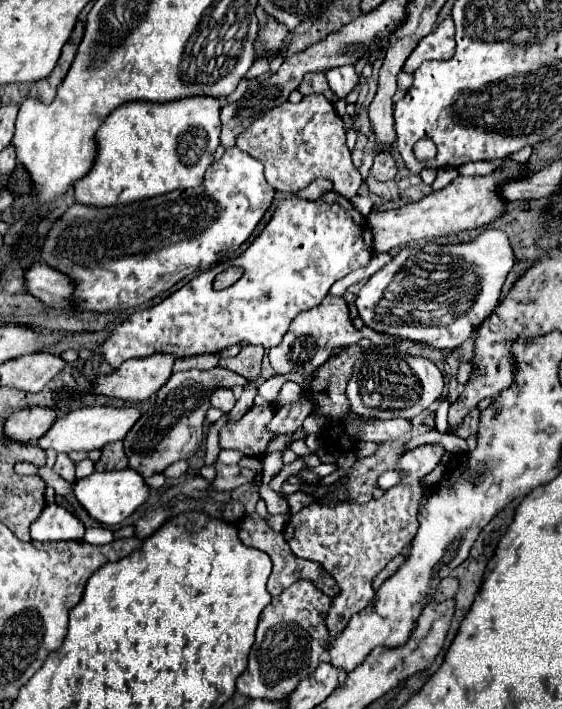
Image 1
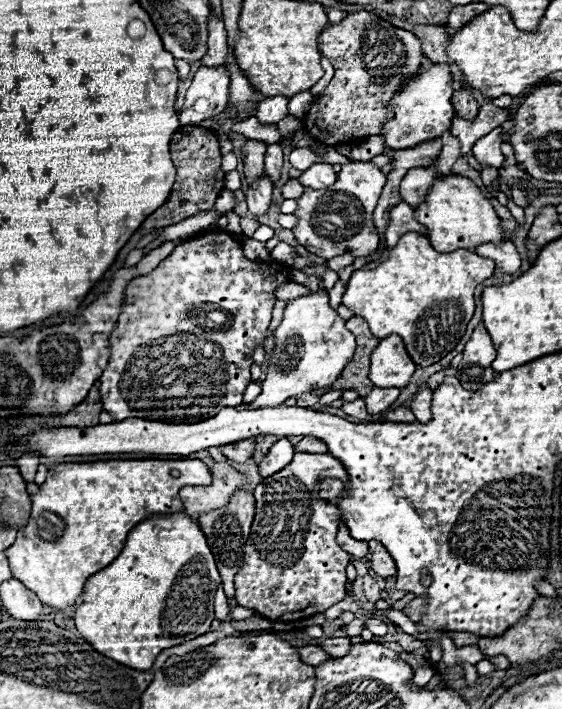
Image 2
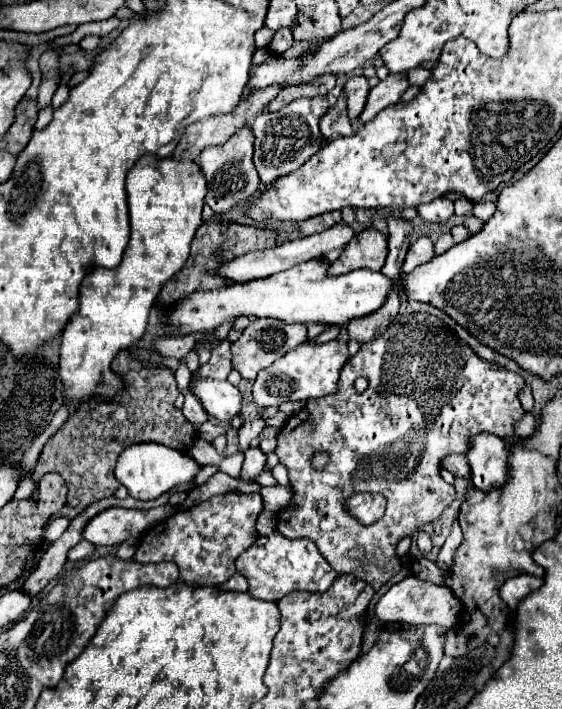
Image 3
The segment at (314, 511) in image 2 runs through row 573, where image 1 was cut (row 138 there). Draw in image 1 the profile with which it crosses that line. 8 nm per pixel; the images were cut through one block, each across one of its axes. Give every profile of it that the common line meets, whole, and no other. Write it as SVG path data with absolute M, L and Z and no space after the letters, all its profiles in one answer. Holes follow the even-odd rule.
M324 94L304 96L298 104L284 102L262 118L254 120L236 140L236 146L248 152L252 158L264 164L264 174L268 184L294 196L298 190L310 186L316 178L328 178L334 182L334 192L344 198L356 196L362 178L350 160L350 150L346 146L344 122L334 110L334 104L324 98Z

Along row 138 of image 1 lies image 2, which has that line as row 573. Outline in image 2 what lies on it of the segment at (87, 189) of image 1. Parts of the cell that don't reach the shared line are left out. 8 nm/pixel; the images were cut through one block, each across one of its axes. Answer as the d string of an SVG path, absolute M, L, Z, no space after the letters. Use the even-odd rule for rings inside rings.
M184 512L172 516L148 516L148 520L142 520L136 528L132 528L120 556L88 580L82 592L82 602L76 604L74 624L82 638L100 654L124 666L146 670L152 668L162 650L190 642L210 630L218 584L220 574L212 550L194 518Z

